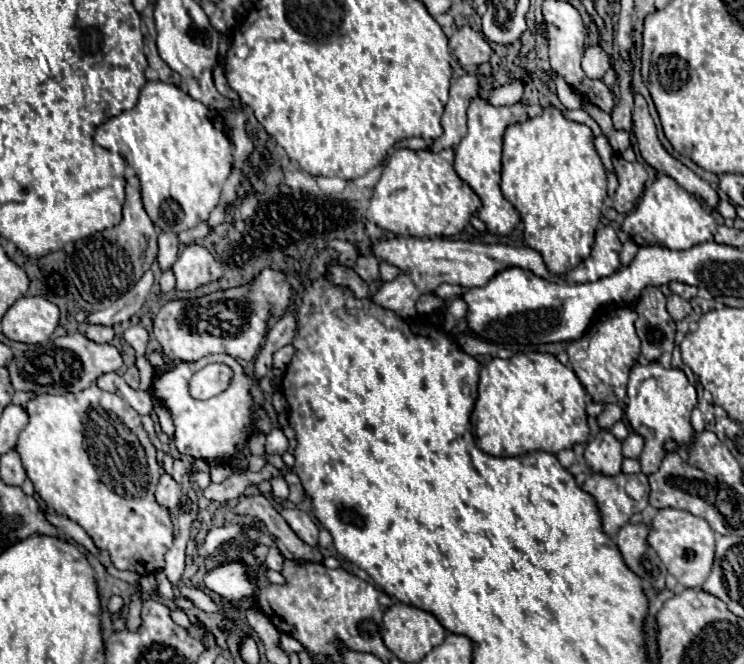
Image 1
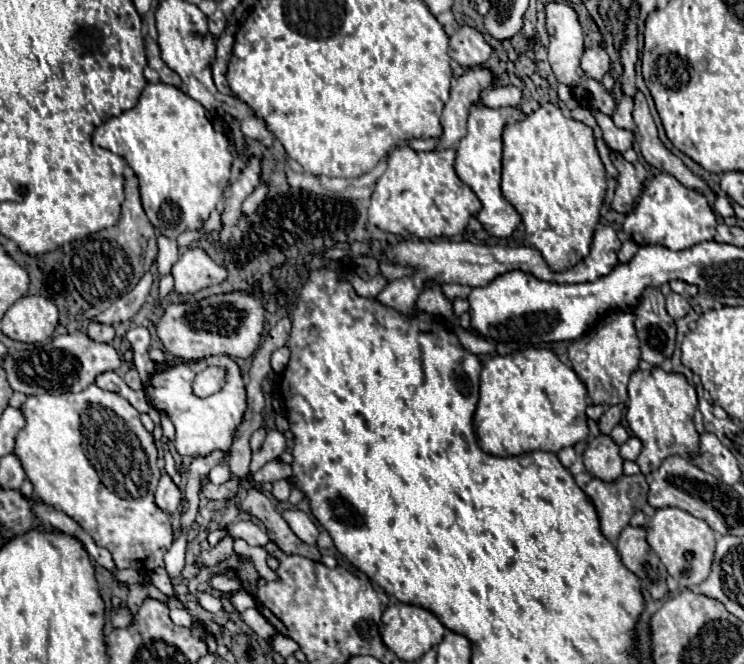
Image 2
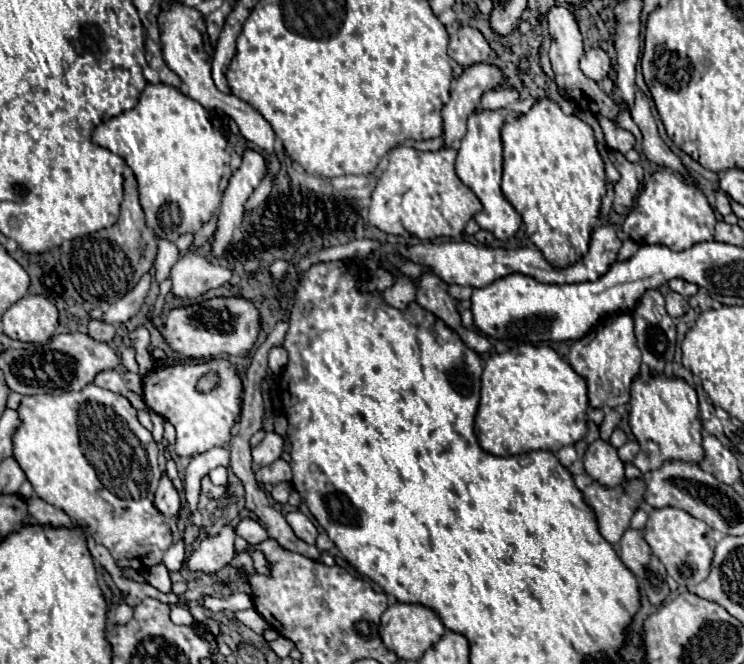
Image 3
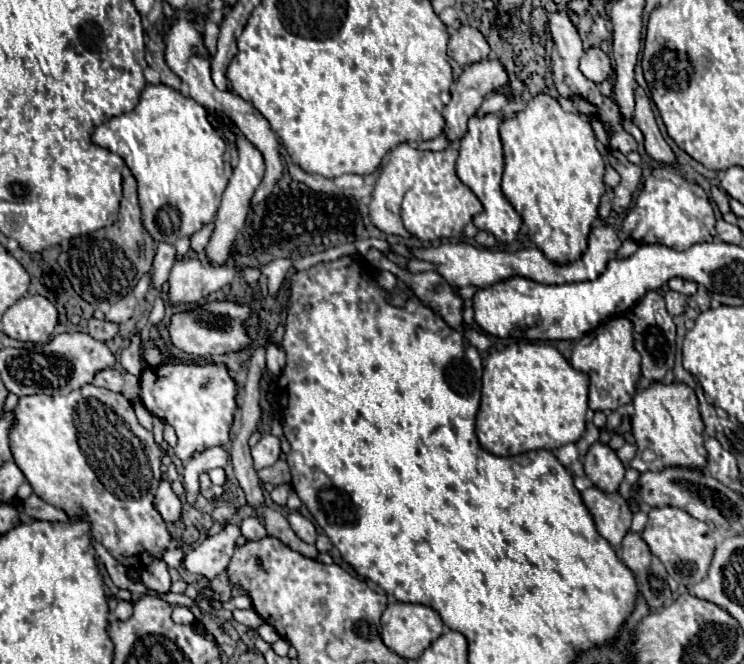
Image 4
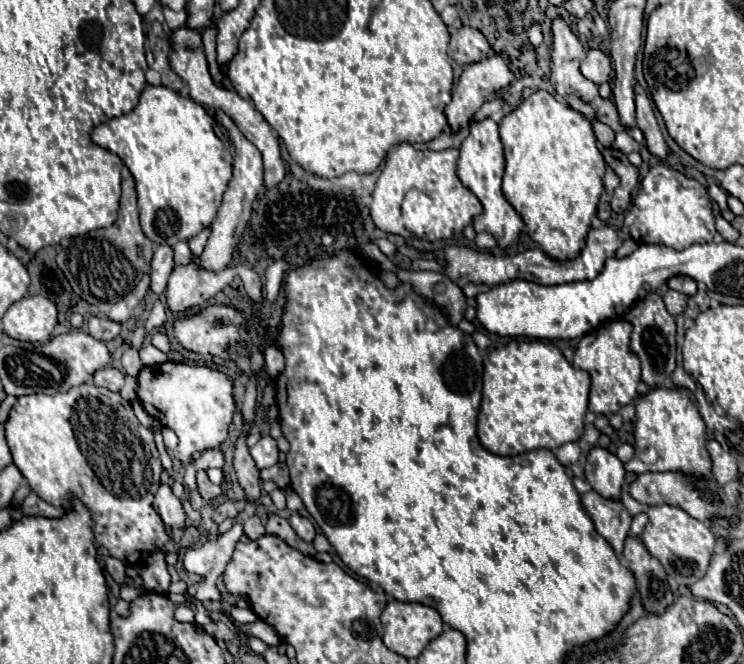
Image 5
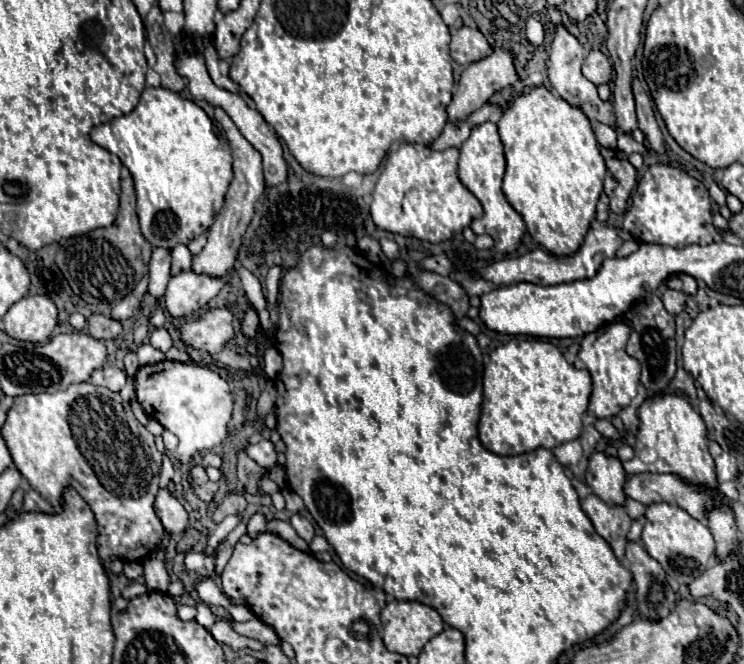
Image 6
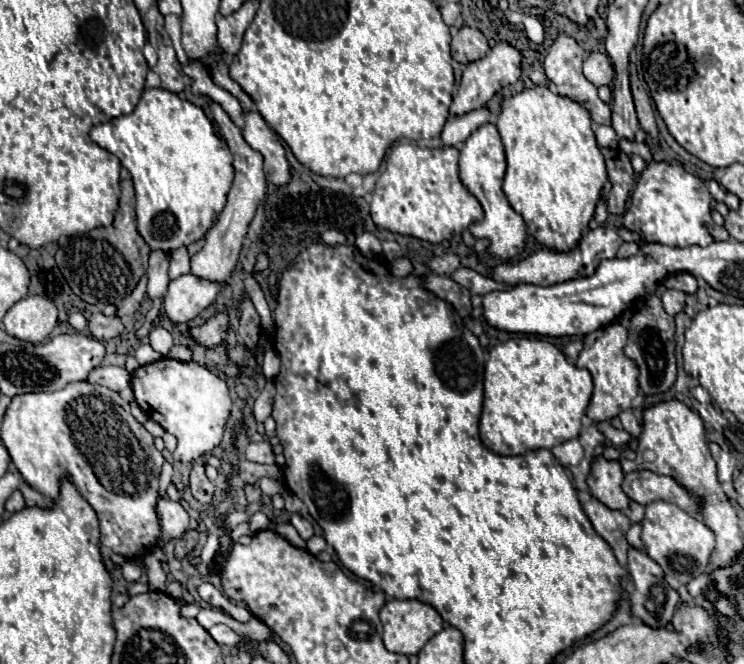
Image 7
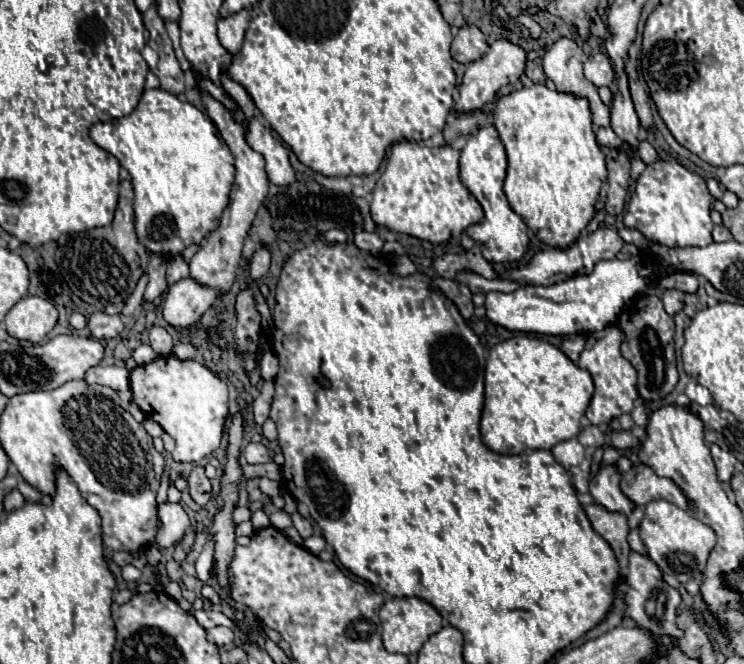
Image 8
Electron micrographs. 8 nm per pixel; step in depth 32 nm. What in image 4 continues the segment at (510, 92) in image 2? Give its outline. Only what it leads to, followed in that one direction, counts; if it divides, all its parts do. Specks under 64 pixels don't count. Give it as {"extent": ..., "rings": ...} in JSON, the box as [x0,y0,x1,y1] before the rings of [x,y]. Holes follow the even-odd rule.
{"extent":[478,92,512,116],"rings":[[[492,92],[484,98],[480,110],[478,110],[478,116],[486,114],[486,112],[500,112],[512,98],[508,94],[500,94],[500,92]]]}

